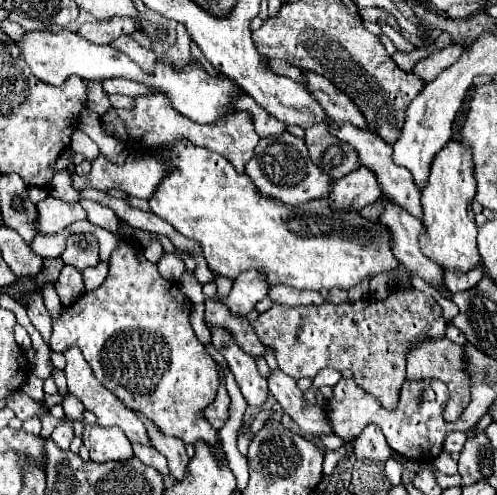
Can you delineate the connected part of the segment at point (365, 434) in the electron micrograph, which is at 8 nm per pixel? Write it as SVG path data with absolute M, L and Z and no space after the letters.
M376 425L366 427L360 433L360 437L353 447L353 453L355 453L357 460L368 458L385 462L392 456L392 449L390 449L382 431Z

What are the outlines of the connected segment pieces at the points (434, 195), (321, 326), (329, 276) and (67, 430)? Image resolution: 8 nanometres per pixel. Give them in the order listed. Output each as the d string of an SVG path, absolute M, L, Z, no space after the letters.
M448 141L434 157L430 165L430 177L422 187L422 209L424 209L424 227L426 233L420 237L422 253L436 259L444 269L470 271L480 261L476 249L476 223L470 209L474 199L474 161L472 147L462 141Z
M394 287L384 303L376 301L372 297L366 297L356 303L340 303L340 305L334 305L334 303L296 305L296 307L272 305L266 313L262 313L258 317L254 329L264 345L274 347L278 367L286 375L294 377L296 381L298 379L314 379L314 375L324 367L332 367L336 371L350 369L354 373L354 381L358 383L358 387L362 391L366 391L368 395L376 397L382 407L388 407L392 411L398 405L400 387L406 379L404 355L406 355L408 347L412 347L418 339L432 339L432 337L444 335L446 319L442 317L440 305L432 297L424 295L422 291L418 291L414 287L408 287L408 289Z
M176 141L166 145L156 153L158 157L172 163L174 171L160 183L156 193L152 195L150 209L168 221L176 231L184 237L196 239L208 261L210 271L220 273L228 279L236 279L236 275L256 269L264 271L268 285L290 285L298 291L320 291L320 289L352 289L366 277L376 277L378 273L390 273L398 269L398 261L392 255L392 233L380 221L370 221L362 217L358 211L336 211L326 197L308 201L300 207L288 207L278 199L266 197L258 191L258 187L248 179L248 175L238 175L228 159L218 153L204 151L200 147L190 145L188 141Z
M64 417L62 421L60 421L60 425L52 431L52 435L50 435L54 441L56 441L56 445L58 447L62 447L62 449L68 449L68 445L70 445L70 441L74 439L74 429L72 429L72 419L68 419L68 417Z

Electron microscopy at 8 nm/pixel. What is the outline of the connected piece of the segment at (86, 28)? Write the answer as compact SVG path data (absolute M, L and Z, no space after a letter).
M108 19L108 21L84 23L78 29L78 35L82 35L92 43L112 43L120 35L130 35L134 31L138 31L138 27L130 19Z

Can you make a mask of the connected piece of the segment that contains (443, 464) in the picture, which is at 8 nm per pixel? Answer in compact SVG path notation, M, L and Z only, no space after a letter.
M442 453L442 455L434 461L434 465L436 465L436 469L438 469L440 473L444 473L444 475L454 475L454 473L458 471L456 461L454 461L448 453Z

